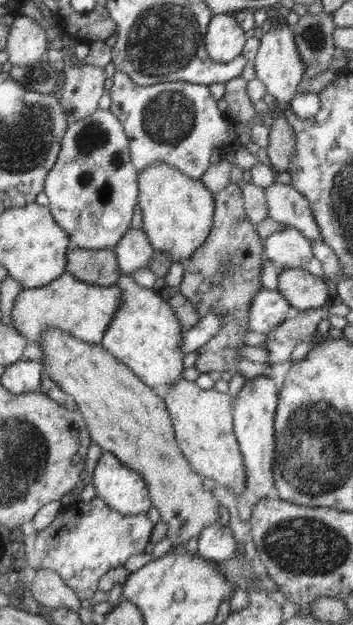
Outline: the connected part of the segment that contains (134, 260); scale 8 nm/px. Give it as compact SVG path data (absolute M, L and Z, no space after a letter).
M130 227L115 246L117 263L124 275L132 274L136 269L145 267L154 252L152 245L142 229Z

